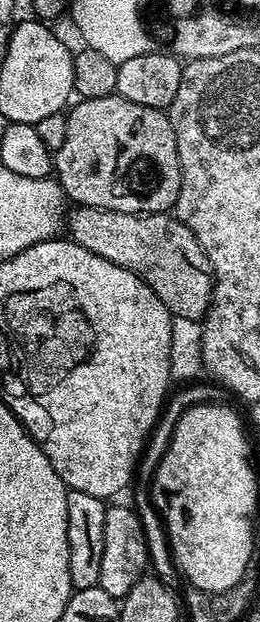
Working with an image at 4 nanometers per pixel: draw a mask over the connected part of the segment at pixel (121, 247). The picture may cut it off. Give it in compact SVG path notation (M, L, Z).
M75 205L73 209L64 222L69 241L80 244L80 248L88 248L88 252L96 252L96 256L104 256L104 260L112 260L112 264L120 264L143 278L152 292L160 296L174 318L198 320L209 310L215 284L210 273L210 262L196 236L192 236L190 229L174 217L173 213L125 214L80 205Z

